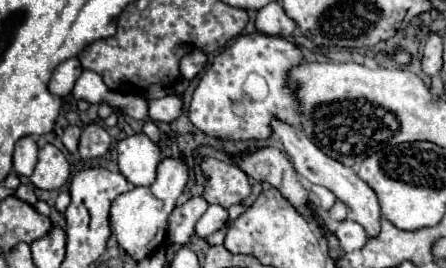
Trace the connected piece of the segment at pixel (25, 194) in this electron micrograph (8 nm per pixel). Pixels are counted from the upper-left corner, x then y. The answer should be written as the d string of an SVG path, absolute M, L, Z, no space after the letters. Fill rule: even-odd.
M20 184L18 188L16 188L16 196L20 198L20 200L24 200L24 202L28 202L28 204L36 204L36 194L34 194L34 186L32 184Z

